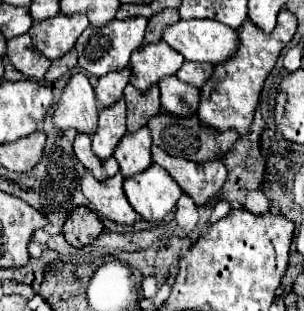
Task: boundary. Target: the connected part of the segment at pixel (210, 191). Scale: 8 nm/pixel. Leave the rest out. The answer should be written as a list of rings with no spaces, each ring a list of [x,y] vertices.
[[[156,145],[152,147],[152,159],[170,173],[170,177],[180,185],[186,195],[194,199],[198,207],[206,205],[226,181],[226,167],[222,161],[194,163],[188,159],[172,157]]]

